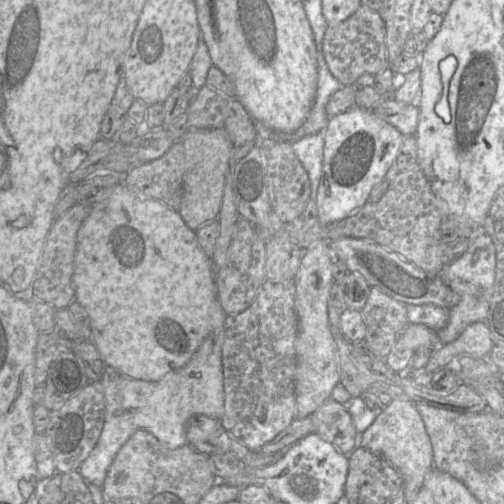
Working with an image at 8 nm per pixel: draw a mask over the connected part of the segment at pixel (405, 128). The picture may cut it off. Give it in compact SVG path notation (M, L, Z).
M392 97L371 109L378 117L395 127L402 135L414 135L418 123L418 110L410 103L398 102Z

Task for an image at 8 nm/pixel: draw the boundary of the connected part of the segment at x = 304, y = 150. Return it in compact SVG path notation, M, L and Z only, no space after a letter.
M324 129L291 143L291 148L307 172L310 200L315 201L323 165Z

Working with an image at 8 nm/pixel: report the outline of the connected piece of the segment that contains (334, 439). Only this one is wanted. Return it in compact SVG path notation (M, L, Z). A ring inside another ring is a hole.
M329 398L310 417L313 421L315 432L333 444L340 453L348 456L356 448L357 430L345 405Z

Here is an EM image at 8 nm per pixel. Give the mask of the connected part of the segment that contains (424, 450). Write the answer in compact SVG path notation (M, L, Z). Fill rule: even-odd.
M394 398L362 433L361 446L386 458L399 472L407 503L421 489L426 474L434 467L430 438L413 402Z

